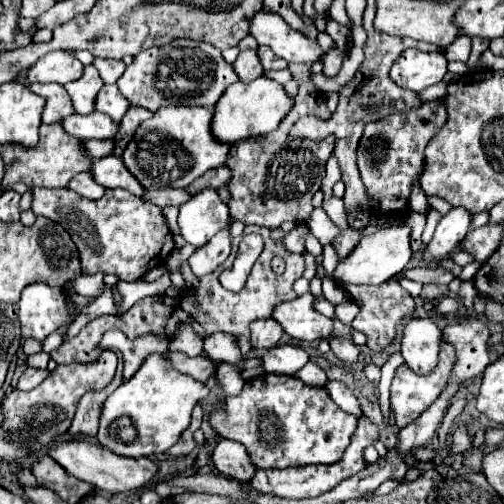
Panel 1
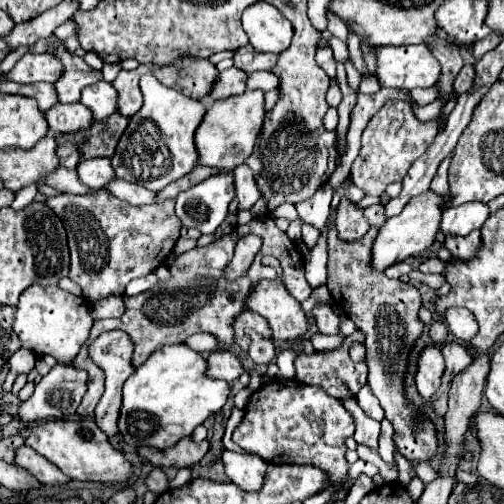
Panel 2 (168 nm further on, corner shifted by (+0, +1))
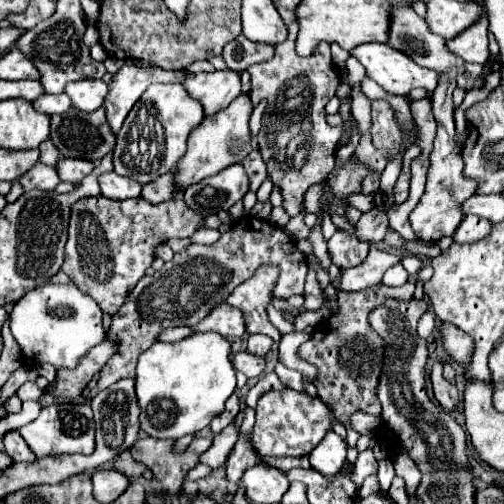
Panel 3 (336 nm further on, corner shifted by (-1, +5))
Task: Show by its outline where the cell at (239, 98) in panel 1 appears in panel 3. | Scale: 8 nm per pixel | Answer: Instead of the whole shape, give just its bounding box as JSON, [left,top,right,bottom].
[176,95,254,189]

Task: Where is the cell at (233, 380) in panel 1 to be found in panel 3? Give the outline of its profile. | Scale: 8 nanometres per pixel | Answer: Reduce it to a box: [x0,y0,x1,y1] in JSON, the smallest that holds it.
[226,407,260,483]

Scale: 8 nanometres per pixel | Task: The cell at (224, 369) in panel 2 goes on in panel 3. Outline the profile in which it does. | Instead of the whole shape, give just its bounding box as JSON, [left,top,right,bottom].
[232,351,266,377]

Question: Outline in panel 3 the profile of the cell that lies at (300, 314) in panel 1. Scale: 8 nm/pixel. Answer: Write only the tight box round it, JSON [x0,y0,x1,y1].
[226,265,280,341]

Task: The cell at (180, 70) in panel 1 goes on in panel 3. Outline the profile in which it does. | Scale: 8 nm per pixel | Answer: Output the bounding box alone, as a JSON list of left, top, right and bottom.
[104,65,190,133]

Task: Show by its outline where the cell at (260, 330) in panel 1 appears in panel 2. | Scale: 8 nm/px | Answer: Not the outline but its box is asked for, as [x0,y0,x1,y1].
[233,311,269,351]

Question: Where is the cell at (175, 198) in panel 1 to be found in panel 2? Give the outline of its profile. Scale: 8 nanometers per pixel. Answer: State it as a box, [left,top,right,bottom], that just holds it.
[105,179,155,205]

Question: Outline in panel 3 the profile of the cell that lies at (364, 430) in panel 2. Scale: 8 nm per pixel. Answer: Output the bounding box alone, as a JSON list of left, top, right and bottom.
[354,449,378,492]

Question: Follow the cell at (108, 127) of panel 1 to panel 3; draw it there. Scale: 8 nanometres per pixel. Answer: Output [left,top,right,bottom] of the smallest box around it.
[32,93,70,115]

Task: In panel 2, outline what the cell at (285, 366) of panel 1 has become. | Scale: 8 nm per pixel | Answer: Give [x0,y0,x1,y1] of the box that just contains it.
[247,337,275,365]

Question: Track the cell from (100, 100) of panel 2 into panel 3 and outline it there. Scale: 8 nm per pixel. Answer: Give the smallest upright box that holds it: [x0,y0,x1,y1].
[66,79,108,113]

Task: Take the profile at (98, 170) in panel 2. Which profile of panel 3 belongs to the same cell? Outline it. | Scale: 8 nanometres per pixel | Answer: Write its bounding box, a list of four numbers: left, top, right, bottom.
[58,159,94,183]

